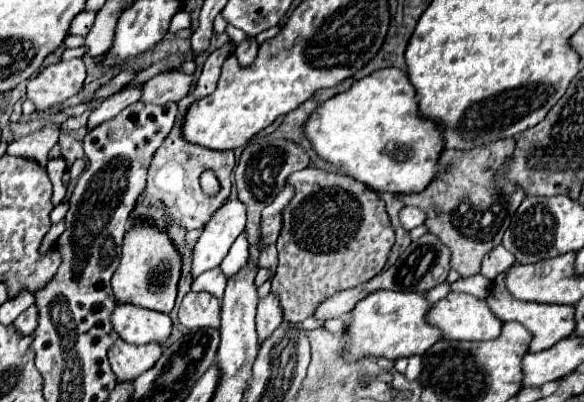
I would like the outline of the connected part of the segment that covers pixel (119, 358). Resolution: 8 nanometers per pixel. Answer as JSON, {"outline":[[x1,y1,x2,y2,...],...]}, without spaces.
{"outline":[[117,341,109,349,111,369,117,375,119,383,135,381,139,375,149,371,161,357,163,349,159,345,131,345,125,341]]}

